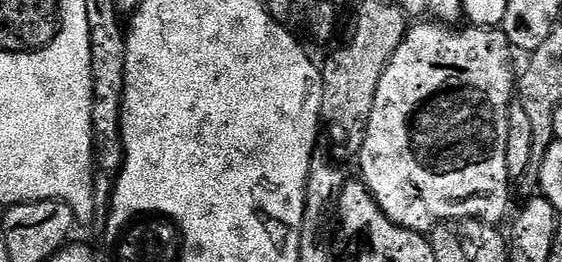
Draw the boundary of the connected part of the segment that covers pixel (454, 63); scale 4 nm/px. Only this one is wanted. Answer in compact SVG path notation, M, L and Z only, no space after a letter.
M420 20L409 29L408 35L402 40L402 44L398 44L398 48L392 53L392 59L386 64L386 68L380 73L378 80L378 88L372 94L372 111L370 112L370 120L366 128L366 140L360 149L360 157L358 165L360 165L359 177L362 179L364 186L372 195L374 200L382 208L382 212L388 217L395 226L401 226L407 230L418 230L421 232L431 231L432 227L438 222L447 222L449 220L463 220L465 218L478 218L481 222L491 222L493 224L503 223L503 218L509 217L508 214L508 185L510 179L508 176L508 169L506 168L506 140L508 139L508 109L514 100L514 70L512 74L512 54L514 55L513 47L509 46L508 38L500 28L489 28L486 26L469 25L468 30L456 30L460 28L453 28L448 24L441 24L435 20Z

